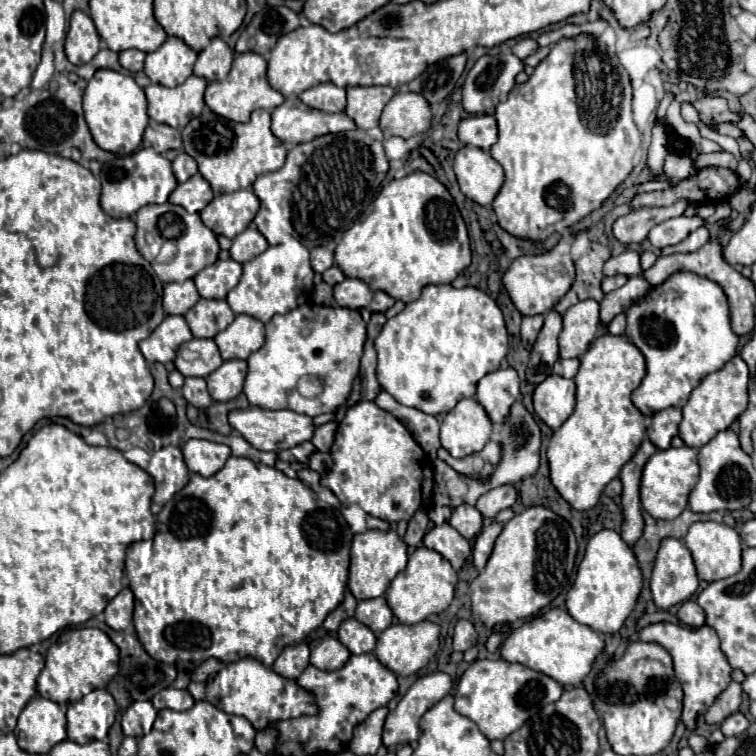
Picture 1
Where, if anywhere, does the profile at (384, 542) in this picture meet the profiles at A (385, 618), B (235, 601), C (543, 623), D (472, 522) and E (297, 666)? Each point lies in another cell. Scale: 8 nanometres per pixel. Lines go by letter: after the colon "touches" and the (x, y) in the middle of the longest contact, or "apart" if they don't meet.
A: touches (371, 598)
B: touches (349, 562)
C: apart
D: apart
E: apart

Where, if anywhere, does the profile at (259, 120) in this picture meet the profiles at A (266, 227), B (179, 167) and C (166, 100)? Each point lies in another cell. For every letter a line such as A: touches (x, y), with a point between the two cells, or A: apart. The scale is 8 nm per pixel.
A: touches (273, 170)
B: touches (193, 159)
C: touches (193, 117)

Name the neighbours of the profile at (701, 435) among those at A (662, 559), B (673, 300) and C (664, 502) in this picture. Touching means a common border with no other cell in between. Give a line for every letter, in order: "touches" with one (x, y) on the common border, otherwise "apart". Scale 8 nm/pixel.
A: apart
B: touches (704, 377)
C: touches (691, 447)

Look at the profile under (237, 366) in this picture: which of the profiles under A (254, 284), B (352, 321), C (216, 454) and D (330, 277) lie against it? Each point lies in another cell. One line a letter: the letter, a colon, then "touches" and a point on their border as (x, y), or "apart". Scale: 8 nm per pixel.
A: apart
B: touches (245, 376)
C: apart
D: apart

